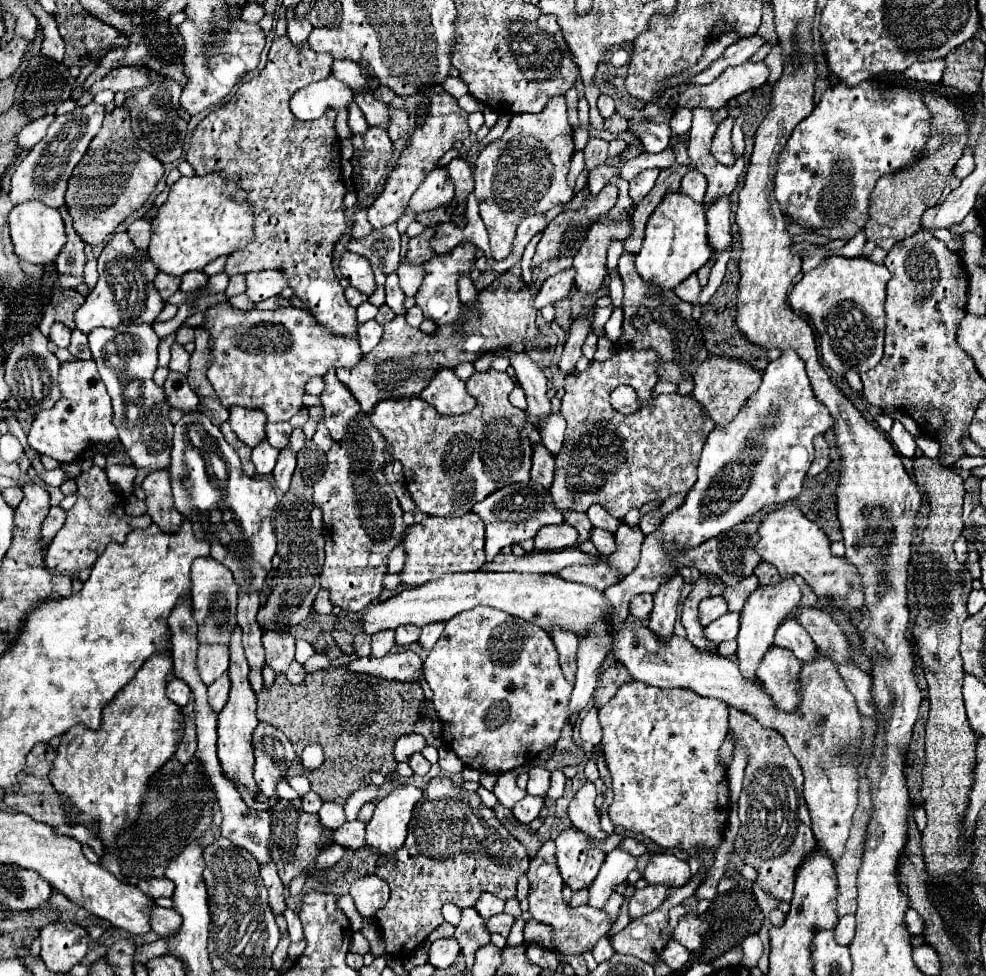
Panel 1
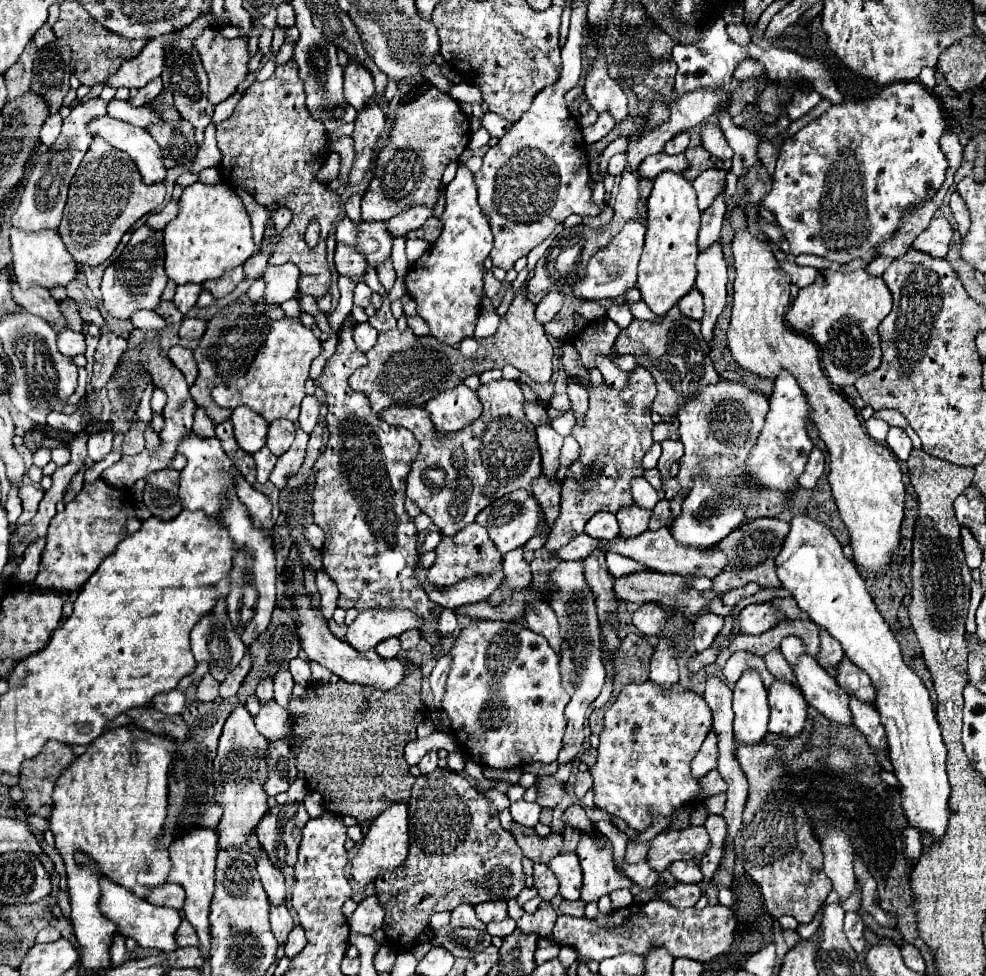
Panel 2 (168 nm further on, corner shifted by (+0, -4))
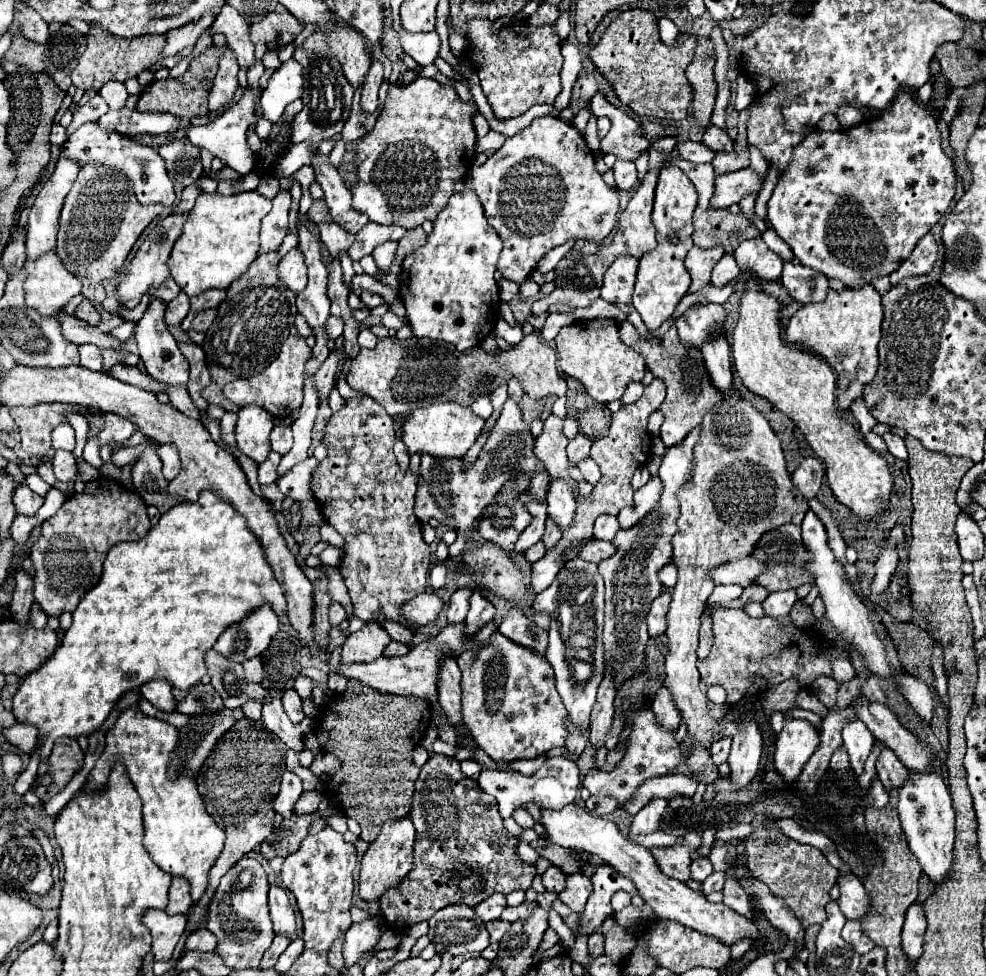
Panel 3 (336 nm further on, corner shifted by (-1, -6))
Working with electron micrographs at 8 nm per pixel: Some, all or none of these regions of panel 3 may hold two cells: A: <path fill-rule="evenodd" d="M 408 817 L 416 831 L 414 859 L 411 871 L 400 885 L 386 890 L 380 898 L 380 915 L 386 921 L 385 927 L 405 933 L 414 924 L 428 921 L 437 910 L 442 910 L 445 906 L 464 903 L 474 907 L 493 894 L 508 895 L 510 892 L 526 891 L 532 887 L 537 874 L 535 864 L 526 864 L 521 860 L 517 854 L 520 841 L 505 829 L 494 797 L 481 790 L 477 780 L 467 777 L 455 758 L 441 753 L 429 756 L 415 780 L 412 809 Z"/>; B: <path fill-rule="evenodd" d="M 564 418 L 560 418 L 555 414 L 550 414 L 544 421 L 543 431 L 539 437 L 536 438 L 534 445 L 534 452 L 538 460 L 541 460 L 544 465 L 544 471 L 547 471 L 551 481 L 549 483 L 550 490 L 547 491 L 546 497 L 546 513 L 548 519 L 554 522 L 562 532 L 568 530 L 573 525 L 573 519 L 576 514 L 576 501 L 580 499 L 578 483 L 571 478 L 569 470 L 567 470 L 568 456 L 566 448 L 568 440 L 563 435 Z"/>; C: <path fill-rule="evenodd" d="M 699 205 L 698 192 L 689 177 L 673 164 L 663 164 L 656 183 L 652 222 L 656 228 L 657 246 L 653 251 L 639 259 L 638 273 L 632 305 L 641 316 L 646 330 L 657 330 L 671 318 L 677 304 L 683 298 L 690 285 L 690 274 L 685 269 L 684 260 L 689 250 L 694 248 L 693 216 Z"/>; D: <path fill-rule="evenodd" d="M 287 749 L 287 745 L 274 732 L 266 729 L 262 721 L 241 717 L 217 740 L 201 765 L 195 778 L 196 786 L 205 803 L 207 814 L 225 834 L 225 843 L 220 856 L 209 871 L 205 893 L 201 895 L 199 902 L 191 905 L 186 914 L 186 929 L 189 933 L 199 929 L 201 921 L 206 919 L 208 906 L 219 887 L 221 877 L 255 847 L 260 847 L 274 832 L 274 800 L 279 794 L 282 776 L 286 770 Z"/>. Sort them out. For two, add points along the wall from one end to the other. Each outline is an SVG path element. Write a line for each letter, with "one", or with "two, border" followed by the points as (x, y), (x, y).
A: one
B: two, border (552, 479), (561, 479), (577, 499)
C: one
D: one

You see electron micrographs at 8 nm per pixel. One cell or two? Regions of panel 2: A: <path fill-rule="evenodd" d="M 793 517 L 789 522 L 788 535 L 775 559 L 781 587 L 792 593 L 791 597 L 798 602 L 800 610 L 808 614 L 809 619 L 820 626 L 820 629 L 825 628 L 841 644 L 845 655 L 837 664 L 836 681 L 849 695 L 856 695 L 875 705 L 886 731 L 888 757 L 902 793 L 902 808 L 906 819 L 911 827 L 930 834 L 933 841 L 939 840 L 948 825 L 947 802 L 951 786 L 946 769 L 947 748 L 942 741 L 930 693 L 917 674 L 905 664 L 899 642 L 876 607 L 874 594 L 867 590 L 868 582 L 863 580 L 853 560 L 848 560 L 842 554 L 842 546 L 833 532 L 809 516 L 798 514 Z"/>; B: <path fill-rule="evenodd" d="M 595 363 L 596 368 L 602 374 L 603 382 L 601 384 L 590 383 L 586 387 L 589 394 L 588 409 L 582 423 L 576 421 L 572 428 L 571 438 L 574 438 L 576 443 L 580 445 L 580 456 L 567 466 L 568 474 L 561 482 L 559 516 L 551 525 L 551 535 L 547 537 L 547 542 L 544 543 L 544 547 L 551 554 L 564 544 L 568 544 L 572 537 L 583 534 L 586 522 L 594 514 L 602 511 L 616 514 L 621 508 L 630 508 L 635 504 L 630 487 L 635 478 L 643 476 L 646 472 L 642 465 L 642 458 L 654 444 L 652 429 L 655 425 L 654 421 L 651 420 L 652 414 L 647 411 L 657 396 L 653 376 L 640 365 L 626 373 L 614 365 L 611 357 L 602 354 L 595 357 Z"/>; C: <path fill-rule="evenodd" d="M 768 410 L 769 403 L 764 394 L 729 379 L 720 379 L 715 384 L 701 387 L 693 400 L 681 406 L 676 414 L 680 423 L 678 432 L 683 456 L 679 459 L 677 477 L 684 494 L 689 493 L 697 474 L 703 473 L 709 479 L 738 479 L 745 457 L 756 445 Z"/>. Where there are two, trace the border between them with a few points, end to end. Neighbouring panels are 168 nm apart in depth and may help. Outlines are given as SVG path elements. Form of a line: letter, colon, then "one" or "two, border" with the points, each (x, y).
A: two, border (844, 655), (869, 677), (874, 692), (873, 703)
B: two, border (627, 373), (625, 384), (621, 388), (616, 388), (605, 380), (603, 381)
C: one

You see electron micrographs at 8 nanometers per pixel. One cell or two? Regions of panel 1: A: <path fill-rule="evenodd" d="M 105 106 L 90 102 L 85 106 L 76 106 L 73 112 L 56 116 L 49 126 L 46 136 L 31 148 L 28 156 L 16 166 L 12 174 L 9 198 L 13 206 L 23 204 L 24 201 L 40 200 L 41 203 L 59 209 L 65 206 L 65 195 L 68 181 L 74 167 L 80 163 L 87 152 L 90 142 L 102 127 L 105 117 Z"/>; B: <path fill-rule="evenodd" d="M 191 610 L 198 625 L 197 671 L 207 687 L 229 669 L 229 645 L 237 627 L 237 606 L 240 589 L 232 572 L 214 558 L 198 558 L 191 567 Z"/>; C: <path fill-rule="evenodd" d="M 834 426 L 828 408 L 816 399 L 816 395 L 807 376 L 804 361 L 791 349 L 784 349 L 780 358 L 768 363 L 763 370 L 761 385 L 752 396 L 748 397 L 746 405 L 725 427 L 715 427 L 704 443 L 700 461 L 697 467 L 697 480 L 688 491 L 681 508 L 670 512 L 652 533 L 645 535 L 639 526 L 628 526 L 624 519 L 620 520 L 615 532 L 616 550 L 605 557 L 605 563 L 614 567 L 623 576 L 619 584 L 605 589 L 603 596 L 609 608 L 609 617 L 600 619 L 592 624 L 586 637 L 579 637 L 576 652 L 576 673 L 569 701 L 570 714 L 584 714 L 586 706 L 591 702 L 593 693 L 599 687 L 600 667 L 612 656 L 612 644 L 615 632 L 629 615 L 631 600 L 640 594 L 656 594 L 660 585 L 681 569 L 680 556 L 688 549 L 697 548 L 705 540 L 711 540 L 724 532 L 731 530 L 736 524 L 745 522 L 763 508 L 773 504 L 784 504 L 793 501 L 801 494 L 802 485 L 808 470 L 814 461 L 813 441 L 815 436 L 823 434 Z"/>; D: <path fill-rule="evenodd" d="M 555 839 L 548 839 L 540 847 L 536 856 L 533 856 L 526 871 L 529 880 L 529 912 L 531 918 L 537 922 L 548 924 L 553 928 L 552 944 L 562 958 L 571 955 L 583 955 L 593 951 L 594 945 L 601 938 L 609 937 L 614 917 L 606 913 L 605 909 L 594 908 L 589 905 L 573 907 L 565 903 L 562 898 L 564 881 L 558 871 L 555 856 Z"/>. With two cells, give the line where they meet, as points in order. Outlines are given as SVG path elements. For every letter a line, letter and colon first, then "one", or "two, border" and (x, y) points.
A: one
B: two, border (199, 644), (221, 644), (228, 647)
C: two, border (645, 535), (640, 546), (637, 564), (623, 577)
D: one

